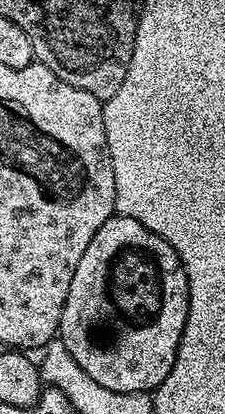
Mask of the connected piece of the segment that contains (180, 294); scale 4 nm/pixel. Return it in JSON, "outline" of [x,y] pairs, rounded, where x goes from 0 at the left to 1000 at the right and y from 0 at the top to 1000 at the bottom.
{"outline":[[[516,514],[449,543],[449,553],[431,553],[431,563],[413,563],[396,601],[378,601],[342,638],[253,809],[289,824],[289,843],[307,843],[324,872],[342,872],[342,882],[431,920],[431,930],[467,930],[467,940],[502,940],[520,949],[671,949],[720,930],[769,891],[844,725],[831,662],[769,592],[644,553],[627,534]]]}

